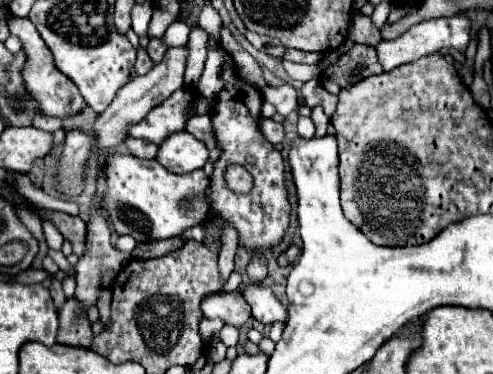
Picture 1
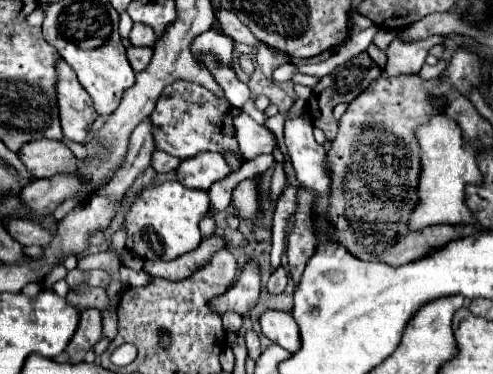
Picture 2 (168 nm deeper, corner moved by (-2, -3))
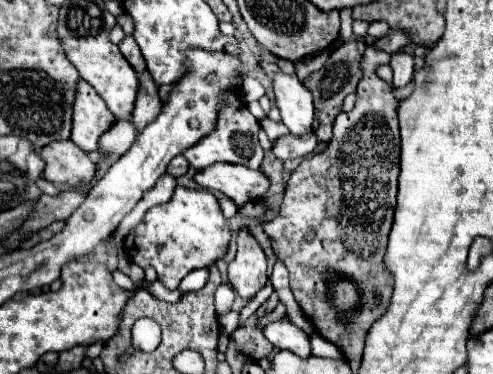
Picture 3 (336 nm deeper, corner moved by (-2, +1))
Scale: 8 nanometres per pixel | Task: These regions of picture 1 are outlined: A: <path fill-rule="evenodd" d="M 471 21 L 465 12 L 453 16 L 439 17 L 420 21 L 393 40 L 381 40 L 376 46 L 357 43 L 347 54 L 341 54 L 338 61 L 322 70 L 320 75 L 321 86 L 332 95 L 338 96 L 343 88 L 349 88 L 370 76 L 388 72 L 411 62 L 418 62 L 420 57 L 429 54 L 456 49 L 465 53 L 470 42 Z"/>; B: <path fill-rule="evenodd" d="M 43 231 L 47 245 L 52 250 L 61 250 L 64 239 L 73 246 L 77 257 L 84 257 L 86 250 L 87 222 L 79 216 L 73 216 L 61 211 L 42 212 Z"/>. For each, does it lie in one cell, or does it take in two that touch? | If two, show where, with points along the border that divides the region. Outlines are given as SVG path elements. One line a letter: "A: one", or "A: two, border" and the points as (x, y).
A: two, border (375, 46), (374, 49), (378, 63), (384, 71)
B: two, border (43, 219), (49, 219), (64, 238)

